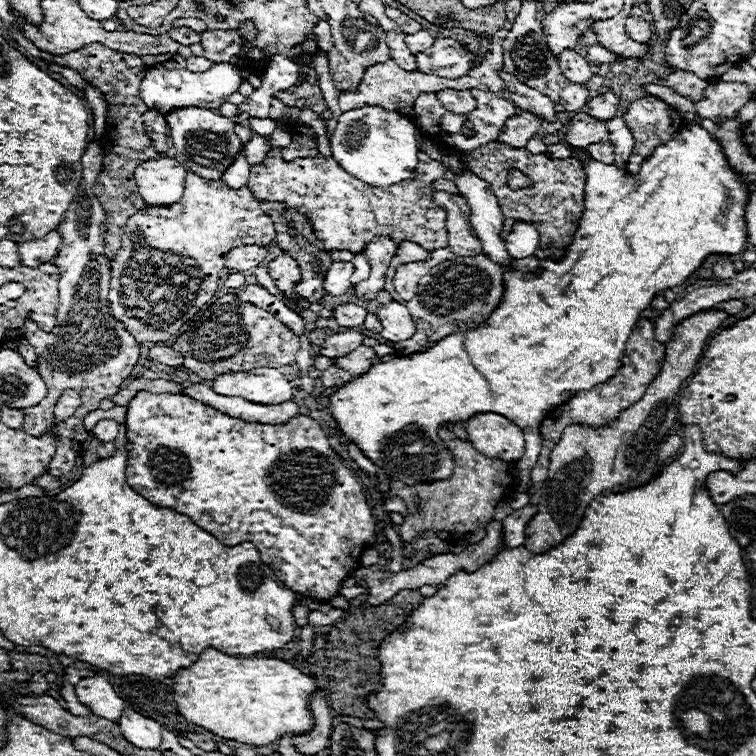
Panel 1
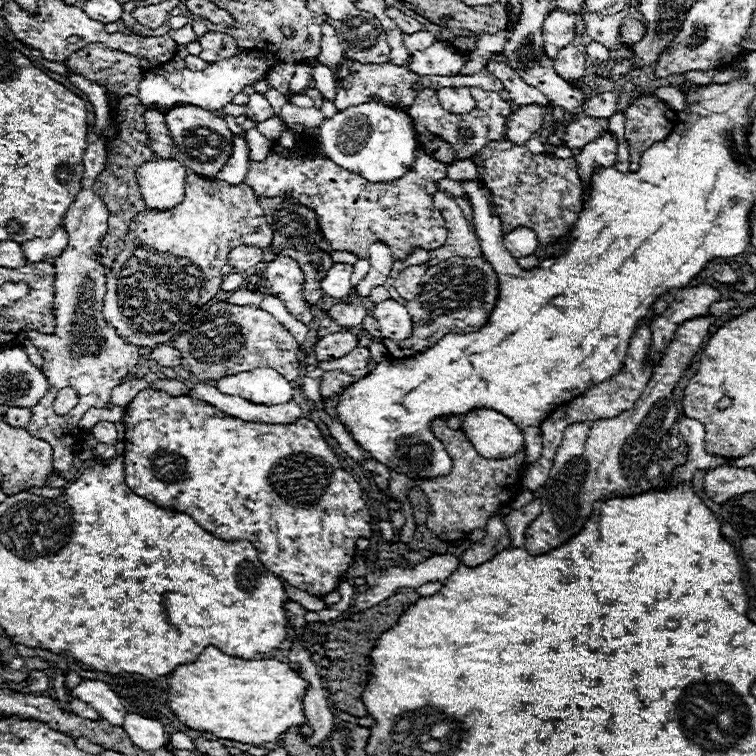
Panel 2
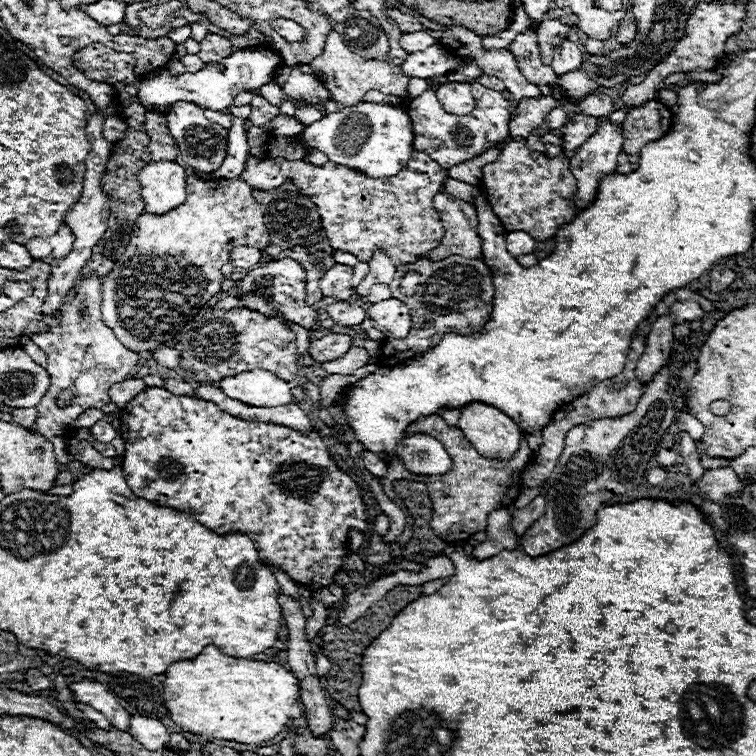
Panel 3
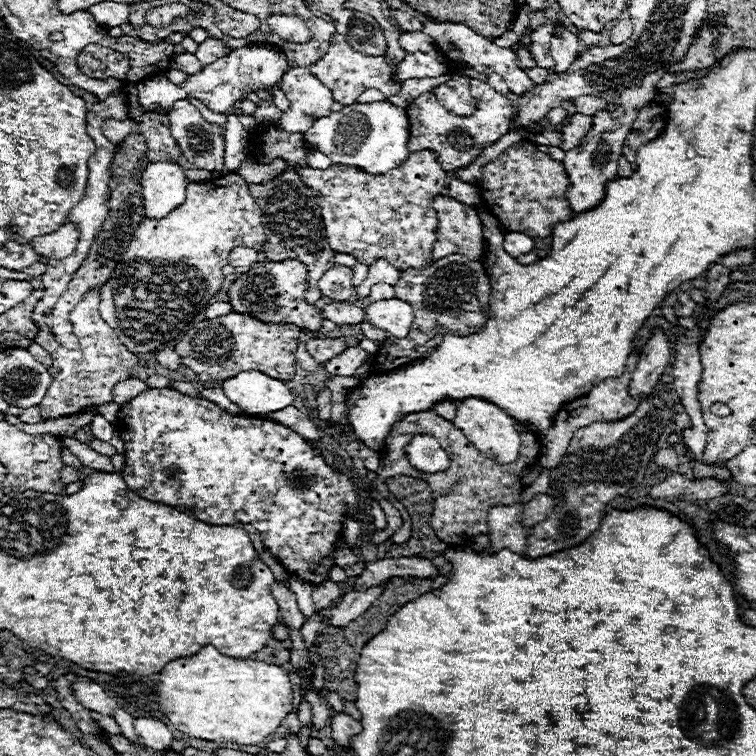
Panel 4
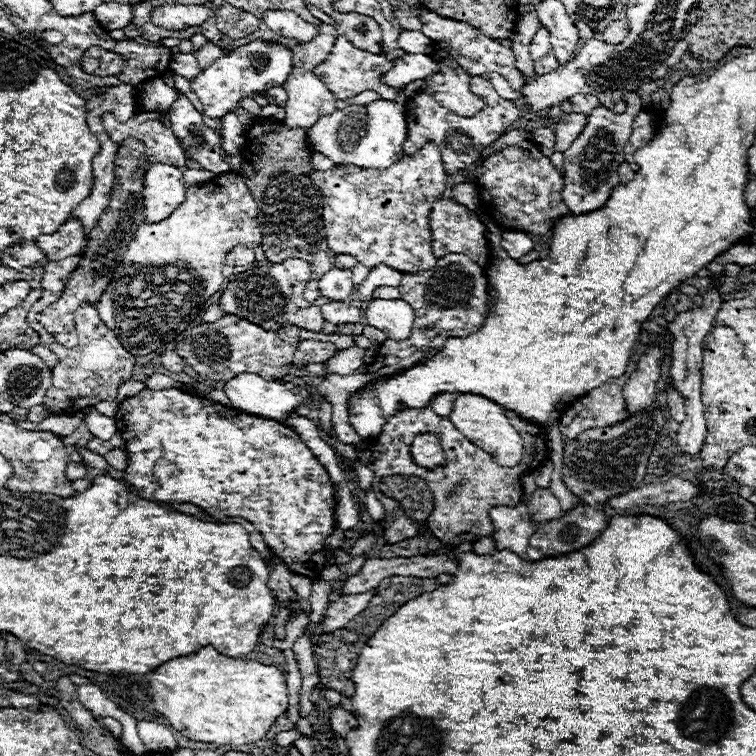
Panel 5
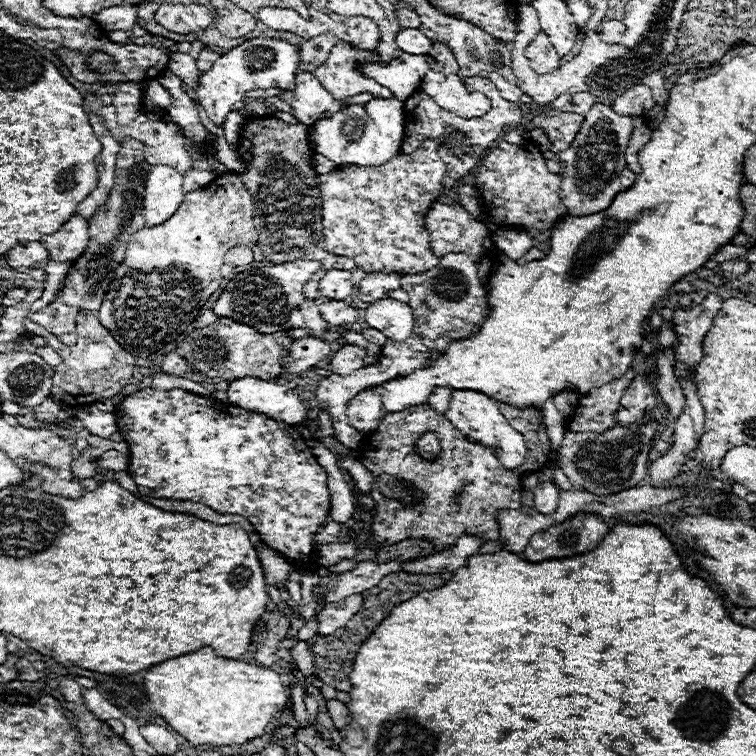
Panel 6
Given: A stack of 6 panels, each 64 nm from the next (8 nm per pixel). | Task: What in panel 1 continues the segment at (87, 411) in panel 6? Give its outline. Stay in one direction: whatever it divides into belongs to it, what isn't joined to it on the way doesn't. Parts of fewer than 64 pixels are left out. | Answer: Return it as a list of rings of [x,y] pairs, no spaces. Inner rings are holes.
[[[100,420],[100,422],[94,426],[92,434],[94,434],[100,442],[114,442],[116,436],[118,436],[118,422],[114,422],[114,420]]]

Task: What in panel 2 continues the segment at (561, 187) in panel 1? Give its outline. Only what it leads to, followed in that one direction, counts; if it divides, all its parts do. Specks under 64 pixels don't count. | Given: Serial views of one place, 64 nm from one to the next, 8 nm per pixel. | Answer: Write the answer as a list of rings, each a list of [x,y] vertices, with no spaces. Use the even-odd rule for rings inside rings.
[[[510,140],[490,142],[486,150],[474,156],[478,174],[492,194],[494,210],[502,220],[504,232],[518,226],[534,230],[540,244],[552,244],[566,236],[582,212],[582,180],[576,174],[574,158],[554,158],[548,154],[532,154],[526,146]]]

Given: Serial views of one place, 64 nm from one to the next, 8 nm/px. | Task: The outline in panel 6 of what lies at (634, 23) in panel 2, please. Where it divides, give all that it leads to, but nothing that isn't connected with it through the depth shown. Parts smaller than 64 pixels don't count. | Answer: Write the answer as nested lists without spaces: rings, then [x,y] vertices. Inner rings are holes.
[[[608,20],[608,22],[602,22],[600,24],[600,30],[598,30],[598,36],[602,42],[606,44],[618,44],[622,34],[624,34],[624,24],[618,22],[618,20]]]

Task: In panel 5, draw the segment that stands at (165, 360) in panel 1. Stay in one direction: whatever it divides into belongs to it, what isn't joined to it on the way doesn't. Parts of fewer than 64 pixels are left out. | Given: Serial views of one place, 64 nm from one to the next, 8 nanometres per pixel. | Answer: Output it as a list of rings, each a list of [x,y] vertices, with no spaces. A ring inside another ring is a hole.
[[[170,350],[162,352],[160,362],[162,362],[162,366],[164,366],[166,370],[170,370],[170,372],[182,372],[182,370],[186,368],[184,360],[182,360],[182,358],[180,358],[176,352],[170,352]]]

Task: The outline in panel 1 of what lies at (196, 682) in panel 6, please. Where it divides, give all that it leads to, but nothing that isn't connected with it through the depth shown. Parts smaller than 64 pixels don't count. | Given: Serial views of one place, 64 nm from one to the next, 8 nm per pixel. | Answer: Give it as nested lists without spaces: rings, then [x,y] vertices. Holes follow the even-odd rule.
[[[206,648],[198,660],[174,674],[174,702],[180,716],[220,738],[264,746],[284,734],[304,734],[314,726],[308,698],[316,690],[312,676],[278,658],[228,656]]]

